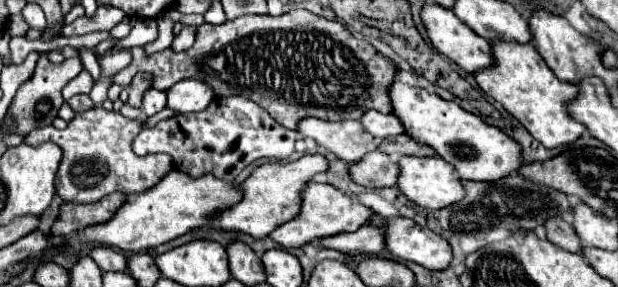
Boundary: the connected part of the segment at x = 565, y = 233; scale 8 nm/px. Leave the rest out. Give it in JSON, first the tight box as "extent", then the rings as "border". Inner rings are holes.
{"extent":[546,220,582,254],"border":[[[548,220],[546,222],[546,232],[548,232],[548,240],[568,252],[574,252],[574,254],[582,254],[582,242],[578,238],[578,234],[574,232],[574,228],[564,222],[564,220]]]}

